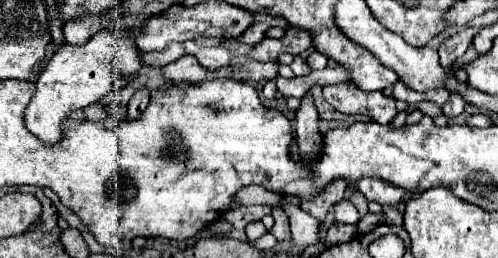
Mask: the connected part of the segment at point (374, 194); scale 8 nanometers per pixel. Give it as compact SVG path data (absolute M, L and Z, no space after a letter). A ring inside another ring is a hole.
M364 177L362 181L358 181L358 191L362 191L362 195L368 201L376 201L380 205L390 205L390 207L398 207L404 199L404 189L372 177Z

